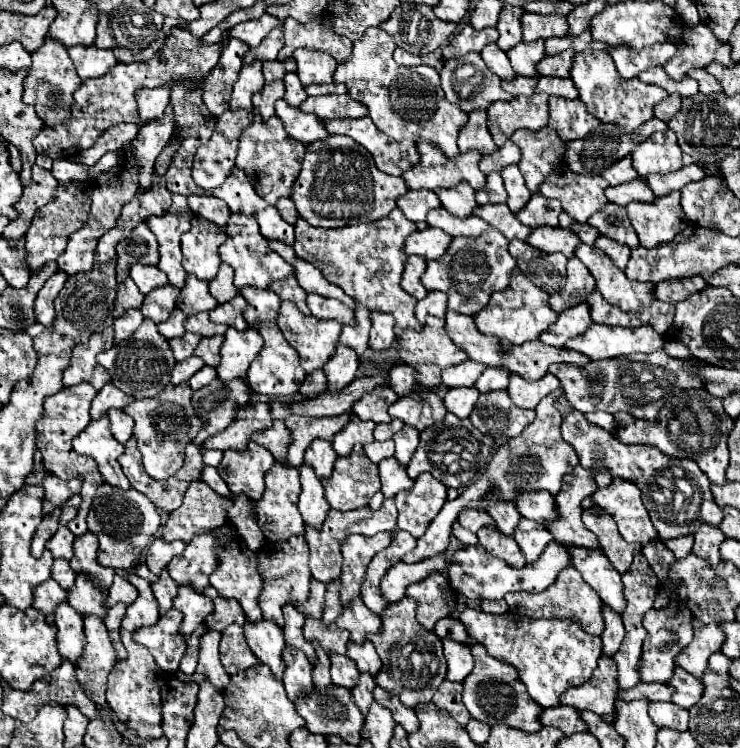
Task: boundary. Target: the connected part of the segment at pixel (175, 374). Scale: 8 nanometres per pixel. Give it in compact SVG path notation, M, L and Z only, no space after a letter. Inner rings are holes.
M196 355L184 359L184 361L178 361L174 371L172 371L172 385L180 385L180 383L186 383L196 371L200 371L204 367L204 361Z

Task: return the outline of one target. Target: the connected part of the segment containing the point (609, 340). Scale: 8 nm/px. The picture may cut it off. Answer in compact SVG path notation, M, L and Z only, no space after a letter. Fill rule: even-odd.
M592 325L584 335L570 339L564 347L584 353L590 359L608 359L630 353L654 353L666 343L664 335L650 329L650 325L626 329L612 325Z

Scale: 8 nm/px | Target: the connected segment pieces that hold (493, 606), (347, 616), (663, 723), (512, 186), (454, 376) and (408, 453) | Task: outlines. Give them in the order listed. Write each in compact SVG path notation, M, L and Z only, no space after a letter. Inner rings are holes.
M484 599L482 603L480 603L480 609L482 611L486 611L486 613L506 613L508 611L508 605L506 605L506 601L502 599L502 601L490 601L490 599Z
M354 599L352 605L344 609L344 613L336 619L336 625L340 629L350 631L350 641L362 645L368 635L378 635L382 633L382 621L378 615L374 615L362 599Z
M652 701L648 705L648 713L654 721L656 727L660 729L674 729L674 731L686 731L688 729L688 711L674 705L674 703L658 703L658 701Z
M508 165L500 175L502 175L504 187L506 187L506 191L508 191L508 207L510 207L514 213L522 211L532 193L526 189L524 177L520 175L518 165Z
M464 361L460 365L448 367L442 371L442 383L446 387L472 387L474 381L482 375L486 365L478 365L476 361Z
M404 425L404 429L400 433L396 433L392 437L396 441L396 461L400 465L408 465L410 463L410 457L414 455L416 447L418 447L418 431L414 427L408 427Z

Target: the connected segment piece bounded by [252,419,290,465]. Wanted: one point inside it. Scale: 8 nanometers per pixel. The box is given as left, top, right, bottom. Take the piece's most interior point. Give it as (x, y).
(275, 439)

